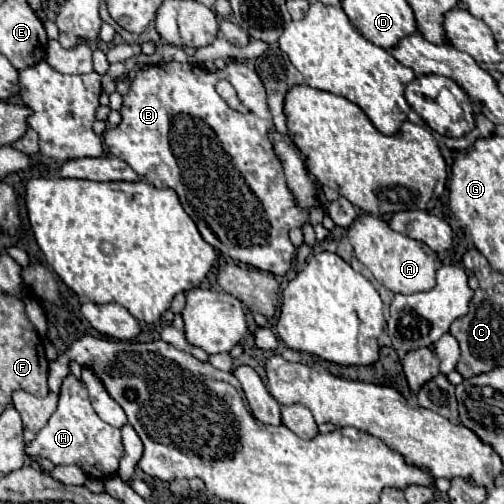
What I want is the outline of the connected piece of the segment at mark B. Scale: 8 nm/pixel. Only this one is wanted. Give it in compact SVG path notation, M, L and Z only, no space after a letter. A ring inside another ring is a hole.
M181 62L153 64L137 72L131 90L123 96L123 108L119 110L123 120L119 126L109 128L103 134L103 142L109 154L125 160L149 184L155 188L175 190L183 210L197 224L205 242L209 242L213 248L243 264L275 276L285 276L295 256L295 246L289 242L289 230L309 222L309 212L295 206L293 194L285 184L283 166L267 138L267 130L273 126L273 120L265 98L267 94L259 76L241 62L233 62L225 70L217 72L205 72L199 66ZM221 78L233 84L239 100L247 108L245 114L229 108L215 92L213 84L217 84ZM207 228L213 232L213 236L207 236Z

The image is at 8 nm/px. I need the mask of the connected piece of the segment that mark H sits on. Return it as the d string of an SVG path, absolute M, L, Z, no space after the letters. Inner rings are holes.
M69 374L63 380L57 410L51 414L49 422L37 432L37 436L25 444L25 454L35 462L39 462L41 458L47 458L55 466L75 464L83 470L83 474L87 478L107 480L117 474L119 460L125 456L125 450L121 444L119 428L105 424L97 416L97 412L91 406L85 384L79 378L75 378L73 374Z

